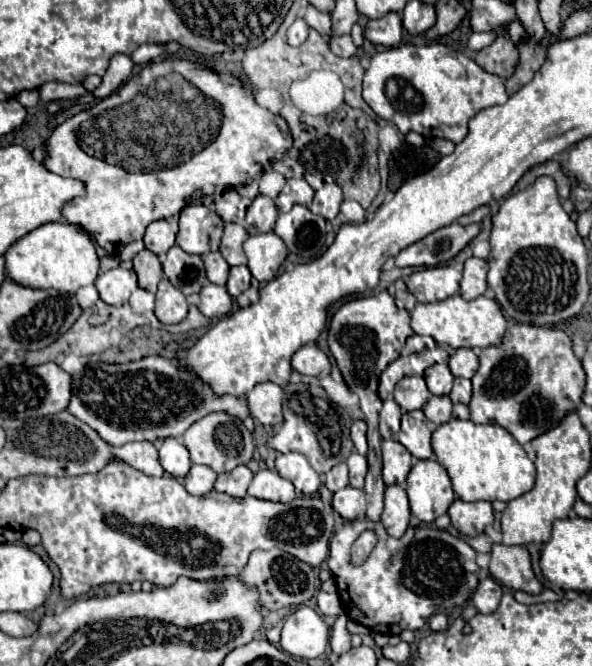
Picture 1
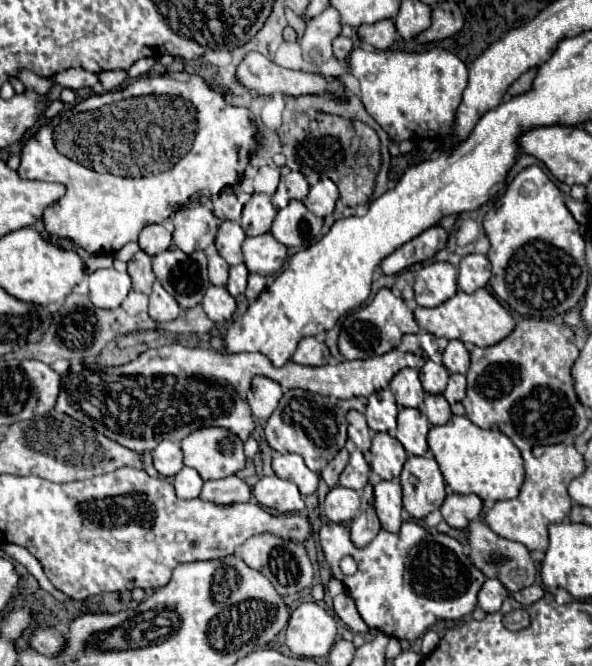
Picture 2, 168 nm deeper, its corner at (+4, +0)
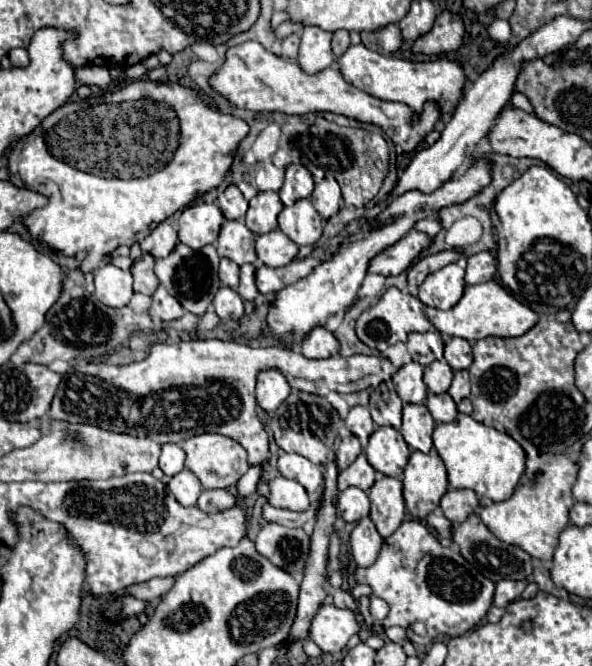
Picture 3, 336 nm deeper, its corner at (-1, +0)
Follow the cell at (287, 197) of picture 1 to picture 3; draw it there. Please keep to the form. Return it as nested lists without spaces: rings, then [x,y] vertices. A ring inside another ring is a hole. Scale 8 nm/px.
[[[289,165],[285,183],[279,189],[283,205],[293,205],[297,199],[309,197],[313,193],[313,177],[303,165]]]

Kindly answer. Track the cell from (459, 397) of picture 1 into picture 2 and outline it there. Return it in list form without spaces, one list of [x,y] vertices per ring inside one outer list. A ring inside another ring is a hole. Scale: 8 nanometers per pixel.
[[[450,375],[448,387],[444,391],[444,397],[448,403],[462,401],[466,397],[466,377],[464,375]]]

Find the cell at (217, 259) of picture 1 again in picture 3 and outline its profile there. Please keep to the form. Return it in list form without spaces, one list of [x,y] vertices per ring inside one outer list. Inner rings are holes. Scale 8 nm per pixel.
[[[221,259],[219,279],[221,279],[223,285],[227,285],[231,289],[237,289],[237,283],[239,283],[239,265],[233,263],[231,259]]]

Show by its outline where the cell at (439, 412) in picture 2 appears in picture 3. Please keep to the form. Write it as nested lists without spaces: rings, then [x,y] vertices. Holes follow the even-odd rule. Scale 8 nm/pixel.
[[[429,393],[427,409],[433,415],[435,423],[451,423],[457,417],[457,405],[449,393],[441,393],[441,395]]]

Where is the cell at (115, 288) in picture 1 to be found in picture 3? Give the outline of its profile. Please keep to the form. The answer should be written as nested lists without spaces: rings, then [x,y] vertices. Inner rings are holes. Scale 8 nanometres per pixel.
[[[111,263],[103,265],[95,275],[95,297],[109,307],[125,307],[133,295],[133,277]]]

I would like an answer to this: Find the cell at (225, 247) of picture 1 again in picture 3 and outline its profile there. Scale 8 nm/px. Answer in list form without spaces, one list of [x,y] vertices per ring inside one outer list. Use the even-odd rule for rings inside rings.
[[[225,221],[215,243],[219,257],[227,257],[237,265],[255,263],[255,235],[241,221]]]

